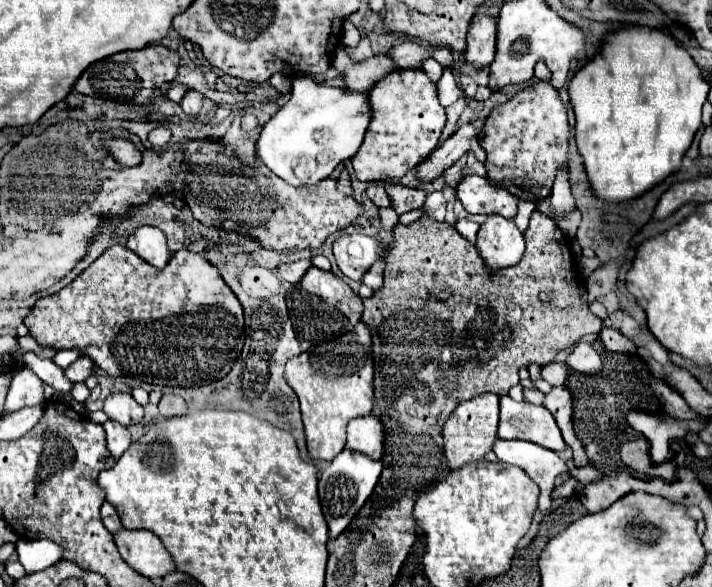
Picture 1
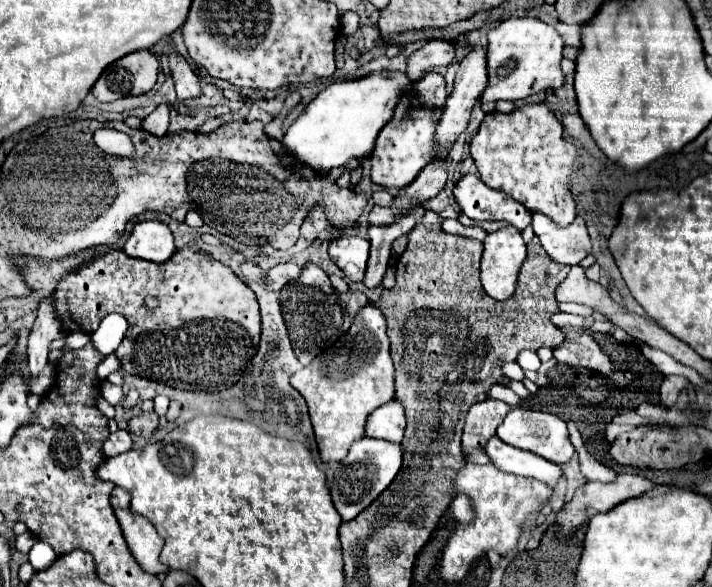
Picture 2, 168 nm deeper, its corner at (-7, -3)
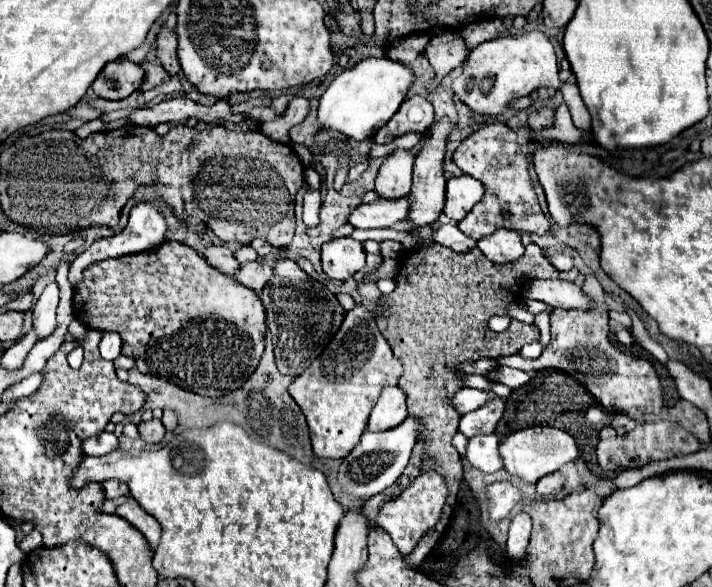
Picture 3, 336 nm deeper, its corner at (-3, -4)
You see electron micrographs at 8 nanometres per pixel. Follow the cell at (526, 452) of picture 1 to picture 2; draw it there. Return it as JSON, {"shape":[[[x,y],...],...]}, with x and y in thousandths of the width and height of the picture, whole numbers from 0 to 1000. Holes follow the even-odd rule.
{"shape":[[[691,744],[683,755],[680,772],[688,779],[691,792],[697,792],[699,799],[705,799],[711,806],[722,806],[722,809],[764,819],[772,830],[781,830],[784,816],[789,813],[789,796],[787,792],[775,792],[772,785],[764,785],[761,779],[753,779],[750,772],[716,761],[716,758],[705,755],[699,744]]]}

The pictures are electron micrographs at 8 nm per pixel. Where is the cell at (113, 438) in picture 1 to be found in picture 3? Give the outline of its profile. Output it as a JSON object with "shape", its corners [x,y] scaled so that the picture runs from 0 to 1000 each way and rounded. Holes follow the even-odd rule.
{"shape":[[[143,736],[143,739],[132,743],[132,746],[118,750],[118,753],[115,753],[115,770],[118,770],[121,777],[146,777],[146,773],[163,767],[166,756],[169,756],[169,750],[166,750],[160,739]]]}

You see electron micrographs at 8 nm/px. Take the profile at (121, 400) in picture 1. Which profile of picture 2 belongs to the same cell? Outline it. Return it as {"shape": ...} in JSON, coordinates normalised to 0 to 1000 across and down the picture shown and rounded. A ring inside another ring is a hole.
{"shape":[[[197,704],[197,710],[188,710],[180,724],[183,724],[183,738],[199,741],[208,748],[222,731],[222,707],[219,704]]]}

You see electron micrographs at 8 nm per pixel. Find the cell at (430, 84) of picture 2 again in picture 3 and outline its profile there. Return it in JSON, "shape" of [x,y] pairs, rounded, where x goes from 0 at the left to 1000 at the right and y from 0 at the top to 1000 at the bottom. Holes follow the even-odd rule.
{"shape":[[[584,160],[584,164],[573,167],[562,181],[556,198],[528,228],[525,239],[531,245],[545,245],[556,232],[565,232],[565,228],[573,228],[573,225],[596,228],[604,218],[607,208],[610,208],[610,184],[607,184],[607,177],[596,164]]]}

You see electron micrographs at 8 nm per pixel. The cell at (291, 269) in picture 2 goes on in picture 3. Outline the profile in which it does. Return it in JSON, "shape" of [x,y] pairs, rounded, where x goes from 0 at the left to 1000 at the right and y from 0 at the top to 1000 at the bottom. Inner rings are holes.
{"shape":[[[346,446],[340,450],[340,457],[331,463],[329,470],[337,484],[343,484],[346,491],[357,494],[360,501],[368,497],[368,491],[376,484],[376,477],[382,474],[382,457],[371,446]]]}

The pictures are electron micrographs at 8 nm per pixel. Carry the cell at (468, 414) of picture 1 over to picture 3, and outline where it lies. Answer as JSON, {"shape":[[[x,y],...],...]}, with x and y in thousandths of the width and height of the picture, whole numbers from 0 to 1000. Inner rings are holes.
{"shape":[[[694,678],[691,685],[674,692],[666,702],[657,702],[646,712],[646,736],[654,746],[666,746],[674,739],[691,739],[697,733],[699,716],[705,712],[708,685],[702,678]]]}

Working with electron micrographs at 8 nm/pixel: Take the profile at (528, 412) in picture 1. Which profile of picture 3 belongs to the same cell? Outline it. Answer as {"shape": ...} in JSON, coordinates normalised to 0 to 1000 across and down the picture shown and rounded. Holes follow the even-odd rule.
{"shape":[[[742,726],[725,736],[711,739],[702,750],[702,773],[708,780],[708,797],[716,807],[730,811],[739,821],[756,821],[761,811],[781,804],[787,794],[792,794],[795,787],[803,787],[812,780],[812,763],[806,746],[778,726]]]}

